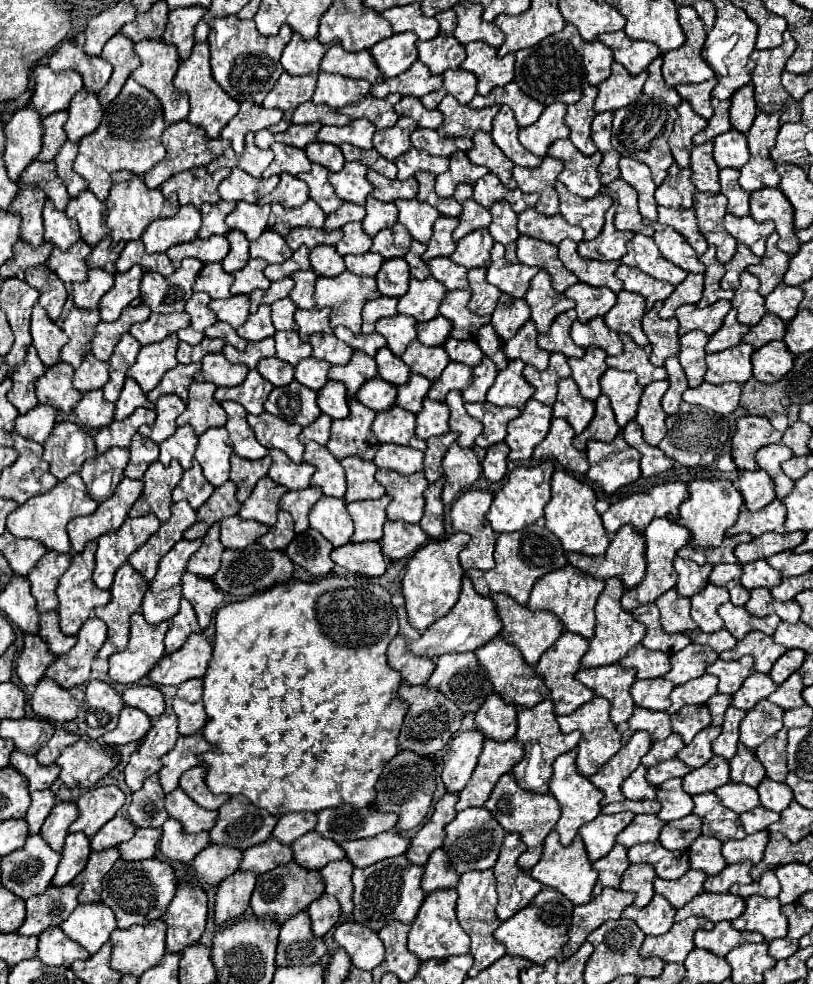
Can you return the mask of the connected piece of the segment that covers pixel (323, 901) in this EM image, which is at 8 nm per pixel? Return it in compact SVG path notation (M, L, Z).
M324 894L316 902L312 902L310 908L308 908L308 914L310 914L310 920L312 920L314 934L324 936L332 926L336 926L340 912L342 912L340 902L330 894Z

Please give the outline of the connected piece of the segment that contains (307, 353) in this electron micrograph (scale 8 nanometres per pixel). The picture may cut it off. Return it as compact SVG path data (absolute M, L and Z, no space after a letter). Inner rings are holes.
M296 330L290 332L276 332L276 356L292 366L296 366L300 360L312 356L310 342L302 342Z

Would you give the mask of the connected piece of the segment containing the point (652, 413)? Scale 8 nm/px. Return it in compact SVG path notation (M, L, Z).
M668 380L652 382L644 388L640 408L636 414L636 422L642 426L644 440L652 446L658 446L658 442L666 434L666 412L662 410L662 396L668 390Z

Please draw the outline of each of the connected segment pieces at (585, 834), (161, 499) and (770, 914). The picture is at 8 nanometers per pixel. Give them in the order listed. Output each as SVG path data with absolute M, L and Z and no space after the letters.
M622 812L616 816L600 814L580 828L580 836L586 844L590 862L600 860L612 850L612 846L616 844L616 836L632 822L632 818L634 818L632 812Z
M173 459L170 466L162 466L162 462L154 462L144 472L144 490L142 496L136 500L136 504L130 510L130 518L138 518L144 514L154 514L160 522L166 522L170 518L170 506L172 506L172 490L182 478L182 466Z
M750 896L746 898L746 910L736 920L732 920L732 926L736 930L748 930L748 932L760 932L766 942L784 938L788 920L780 912L778 898L762 898L762 896Z

